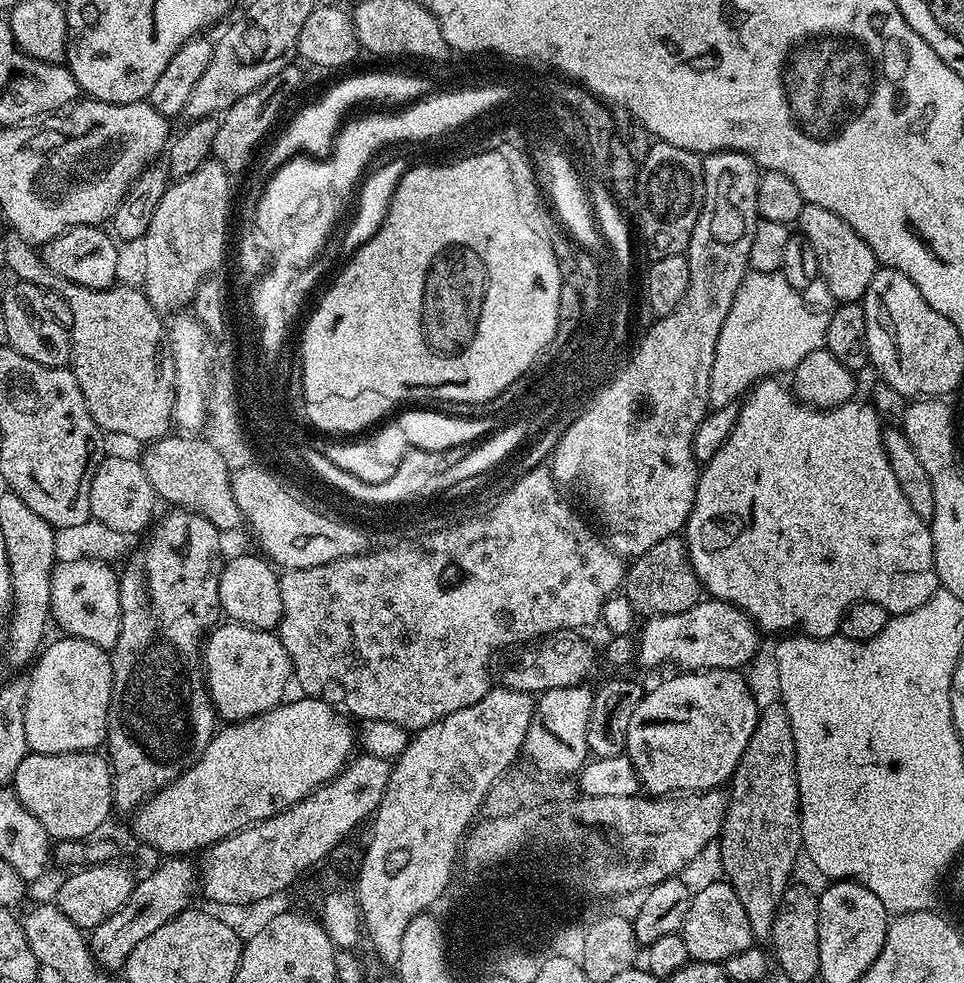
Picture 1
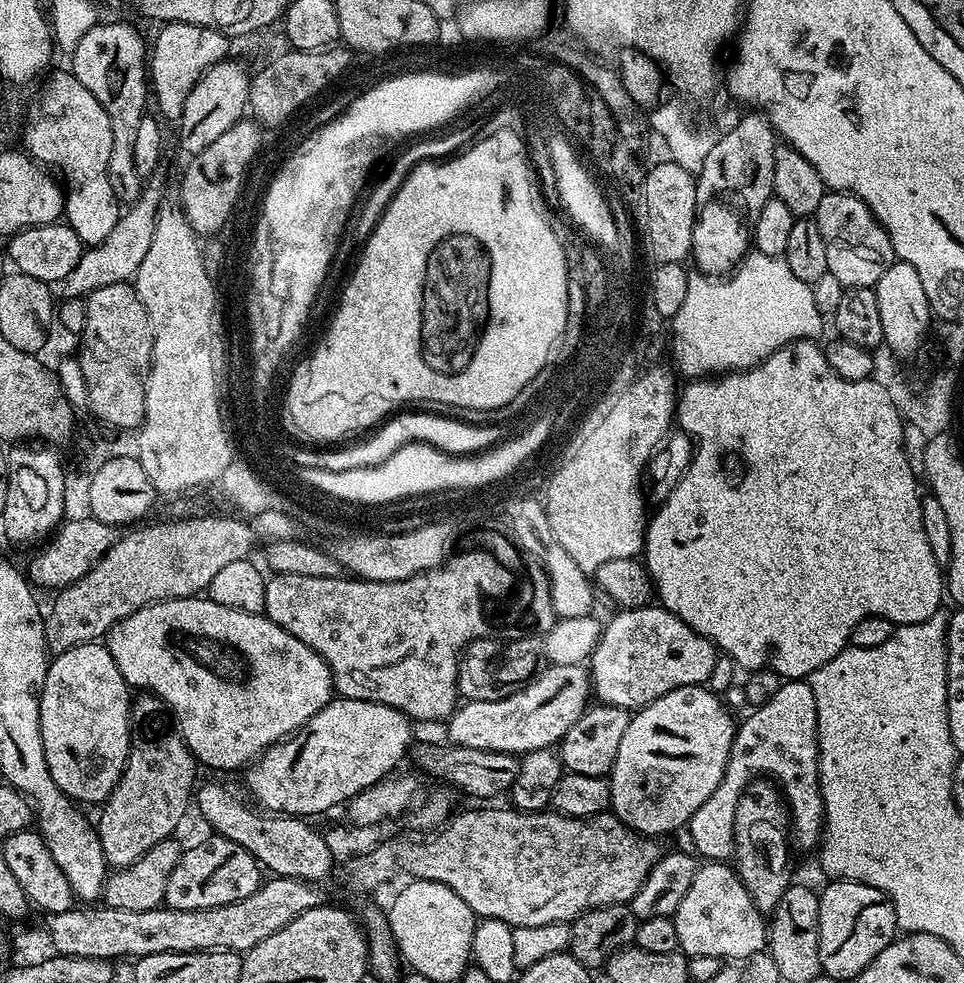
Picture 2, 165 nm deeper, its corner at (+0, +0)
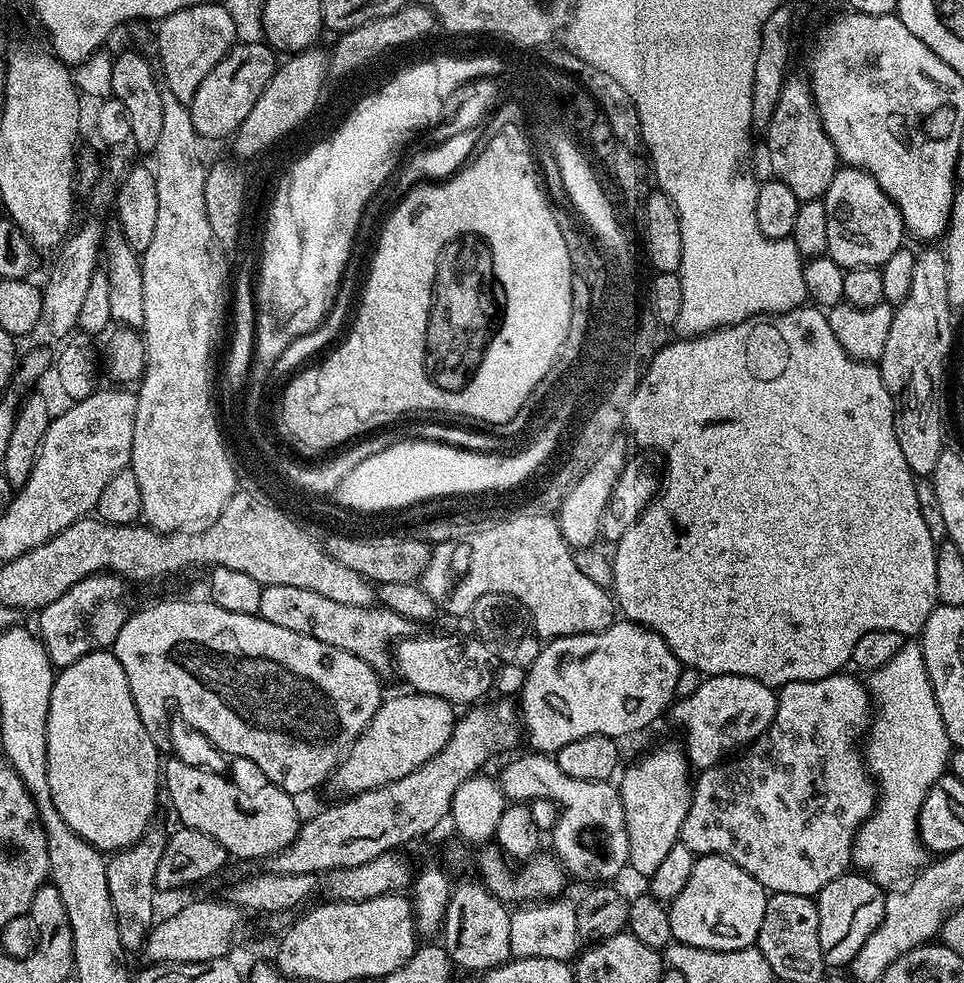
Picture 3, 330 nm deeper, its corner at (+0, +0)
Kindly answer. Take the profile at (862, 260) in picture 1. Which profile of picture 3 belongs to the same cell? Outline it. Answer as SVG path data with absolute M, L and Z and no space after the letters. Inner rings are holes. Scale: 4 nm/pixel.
M841 167L822 199L826 206L827 255L841 268L882 266L886 258L890 258L890 254L897 252L905 243L906 229L898 206L870 173L860 168Z

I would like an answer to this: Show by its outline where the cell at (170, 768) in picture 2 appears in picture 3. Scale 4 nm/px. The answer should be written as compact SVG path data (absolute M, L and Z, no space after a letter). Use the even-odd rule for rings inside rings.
M148 830L137 844L131 844L128 848L113 852L107 857L106 882L110 890L114 918L118 922L118 938L125 953L139 953L148 940L148 932L154 923L152 899L158 895L156 871L165 843L165 833Z

